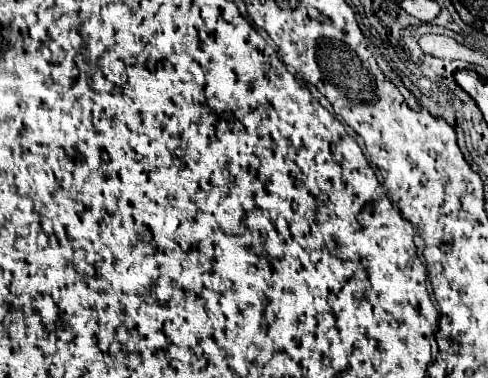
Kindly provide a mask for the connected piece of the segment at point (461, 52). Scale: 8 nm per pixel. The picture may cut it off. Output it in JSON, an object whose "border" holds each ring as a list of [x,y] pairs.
{"border":[[[425,34],[419,40],[419,46],[423,48],[425,54],[431,54],[435,58],[445,58],[445,60],[465,60],[465,46],[455,42],[453,38],[447,36],[435,36],[435,34]]]}

